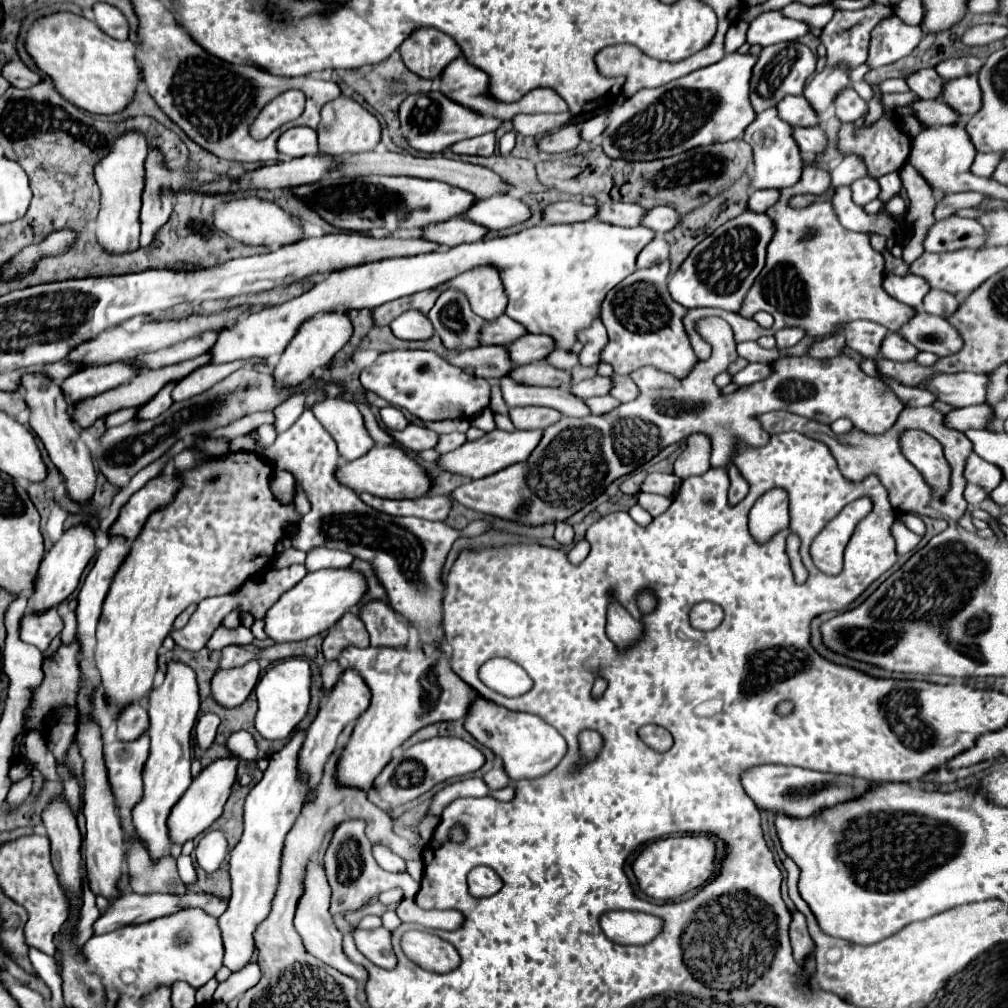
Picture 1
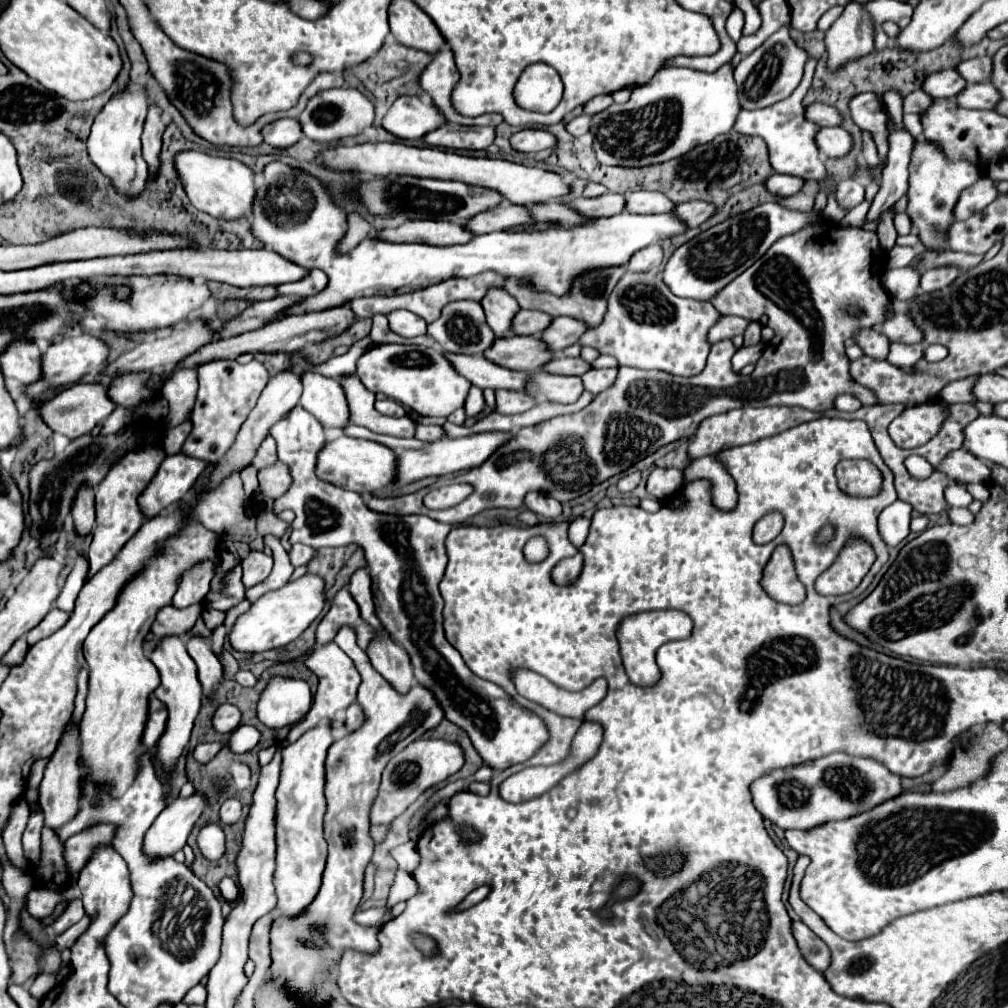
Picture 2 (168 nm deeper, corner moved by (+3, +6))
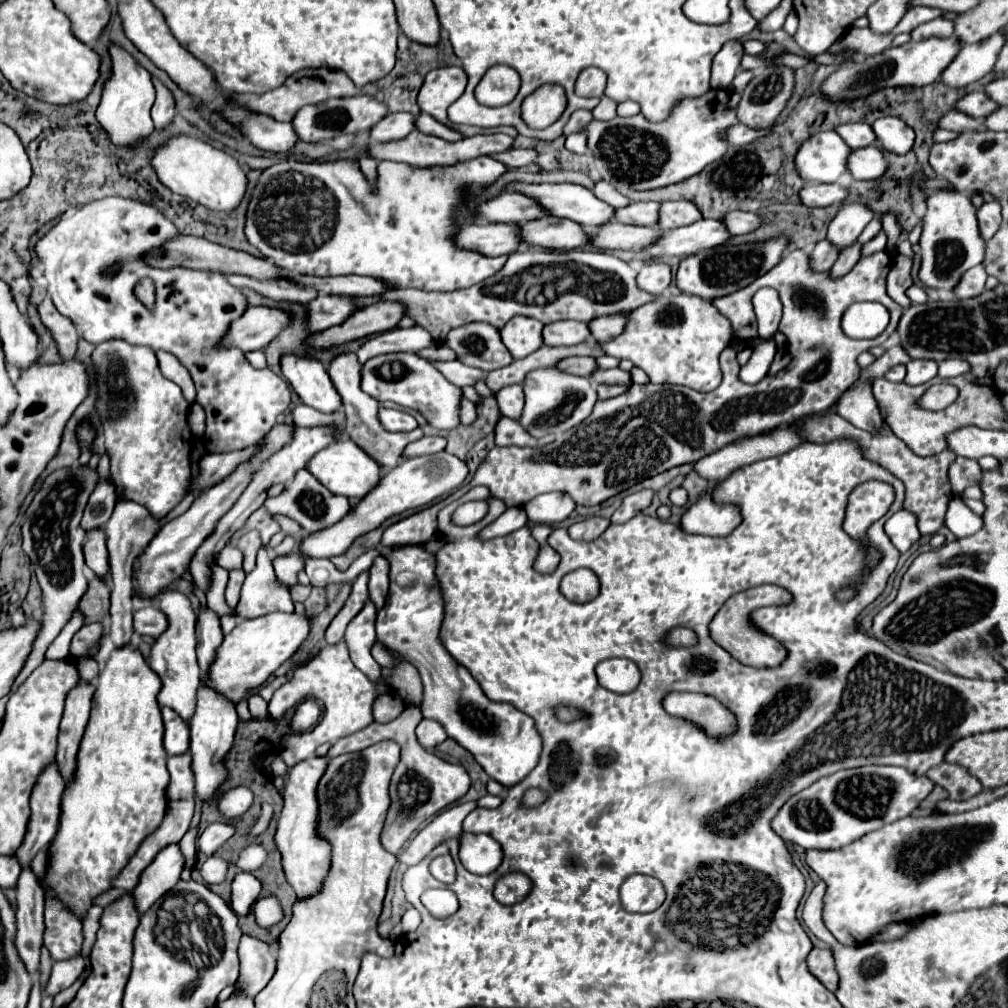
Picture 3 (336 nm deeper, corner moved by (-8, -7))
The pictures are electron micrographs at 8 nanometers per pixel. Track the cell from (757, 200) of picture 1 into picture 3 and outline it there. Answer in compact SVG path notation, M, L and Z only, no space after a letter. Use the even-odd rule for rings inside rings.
M806 184L800 190L800 202L804 206L830 206L846 198L846 188L838 184Z

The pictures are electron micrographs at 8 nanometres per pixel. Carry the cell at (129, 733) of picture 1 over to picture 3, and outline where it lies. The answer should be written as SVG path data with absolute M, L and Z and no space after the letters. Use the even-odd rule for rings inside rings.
M162 708L162 718L164 718L164 750L168 756L184 754L190 746L190 730L186 722L170 708Z

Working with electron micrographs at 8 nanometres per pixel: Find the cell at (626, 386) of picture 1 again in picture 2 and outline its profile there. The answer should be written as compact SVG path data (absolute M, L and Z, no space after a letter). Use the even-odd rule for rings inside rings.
M591 369L583 375L583 387L585 391L597 395L605 391L609 385L613 385L617 377L617 369Z

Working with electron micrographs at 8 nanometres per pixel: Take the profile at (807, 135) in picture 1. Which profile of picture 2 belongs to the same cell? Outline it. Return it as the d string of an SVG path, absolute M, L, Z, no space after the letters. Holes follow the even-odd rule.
M823 127L817 133L819 151L827 157L843 157L853 149L853 137L843 127Z

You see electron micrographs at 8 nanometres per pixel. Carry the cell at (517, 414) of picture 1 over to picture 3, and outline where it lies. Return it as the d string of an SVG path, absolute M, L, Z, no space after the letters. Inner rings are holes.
M518 384L504 386L500 392L496 392L496 402L498 402L502 416L518 420L520 414L522 414L522 408L524 408L522 386L518 386Z

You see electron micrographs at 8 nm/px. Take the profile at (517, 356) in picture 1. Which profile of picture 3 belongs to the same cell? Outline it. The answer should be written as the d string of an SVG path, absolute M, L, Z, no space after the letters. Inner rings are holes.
M616 314L616 316L602 316L602 318L596 318L588 324L588 330L590 330L590 336L596 340L596 342L608 342L612 340L616 334L620 334L620 330L624 328L624 322L626 322L626 316L628 314Z

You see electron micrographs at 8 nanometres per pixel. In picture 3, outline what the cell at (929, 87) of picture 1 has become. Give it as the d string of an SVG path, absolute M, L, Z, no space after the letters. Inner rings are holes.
M970 92L956 102L956 110L972 116L972 118L986 118L998 104L992 102L984 92Z

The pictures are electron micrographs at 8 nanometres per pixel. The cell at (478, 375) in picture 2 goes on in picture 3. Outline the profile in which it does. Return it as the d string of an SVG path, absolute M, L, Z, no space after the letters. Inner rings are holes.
M452 360L452 362L432 362L432 364L456 386L476 386L476 382L484 380L484 372L482 370L464 366L458 360Z

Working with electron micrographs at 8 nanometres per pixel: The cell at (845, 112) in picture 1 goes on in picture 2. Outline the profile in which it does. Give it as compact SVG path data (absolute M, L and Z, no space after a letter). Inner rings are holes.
M861 93L851 99L849 113L863 131L871 133L878 155L885 161L889 150L889 113L885 103L875 93Z

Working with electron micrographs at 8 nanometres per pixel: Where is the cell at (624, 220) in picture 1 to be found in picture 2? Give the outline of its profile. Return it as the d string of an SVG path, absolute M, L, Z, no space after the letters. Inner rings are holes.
M635 191L627 197L627 211L629 213L669 213L673 211L675 203L663 193L657 191Z

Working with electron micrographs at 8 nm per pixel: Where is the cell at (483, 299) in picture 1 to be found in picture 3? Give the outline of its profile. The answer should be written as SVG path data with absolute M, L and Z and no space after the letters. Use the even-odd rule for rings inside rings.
M514 316L500 330L500 336L514 358L524 358L542 346L542 328L544 324L534 318Z

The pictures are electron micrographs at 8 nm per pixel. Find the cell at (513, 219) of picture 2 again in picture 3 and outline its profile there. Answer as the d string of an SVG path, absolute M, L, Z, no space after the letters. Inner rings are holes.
M544 216L532 222L518 224L518 230L520 230L520 240L524 244L552 248L552 250L572 250L588 242L584 228L566 218Z

